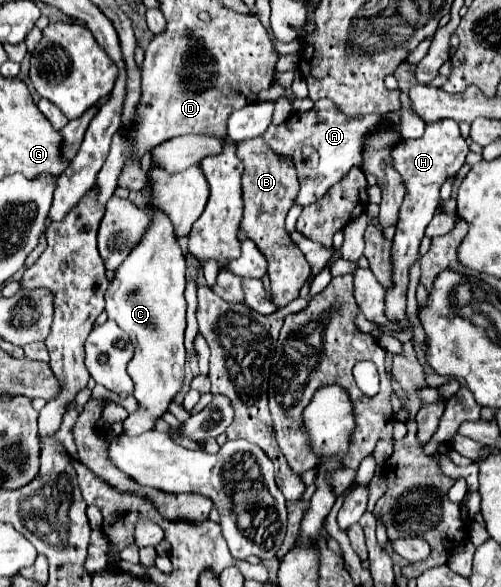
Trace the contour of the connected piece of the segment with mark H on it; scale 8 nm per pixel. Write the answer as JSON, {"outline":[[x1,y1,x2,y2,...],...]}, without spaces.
{"outline":[[443,119,439,123,427,125,425,135,421,139,401,139,391,151,391,161,395,163,393,167,395,167,395,171,399,171,399,175,407,187,407,193,405,193,405,201,401,205,397,233,393,237,393,245,391,245,393,277,391,277,391,287,387,289,387,297,385,297,385,317,403,331,413,331,413,323,409,321,409,317,405,313,409,269,419,259,421,239,423,239,425,229,427,229,429,221,433,219,437,203,439,203,439,189,449,177,453,177,461,169,467,153,469,153,469,147,459,133,459,125,451,119]]}

